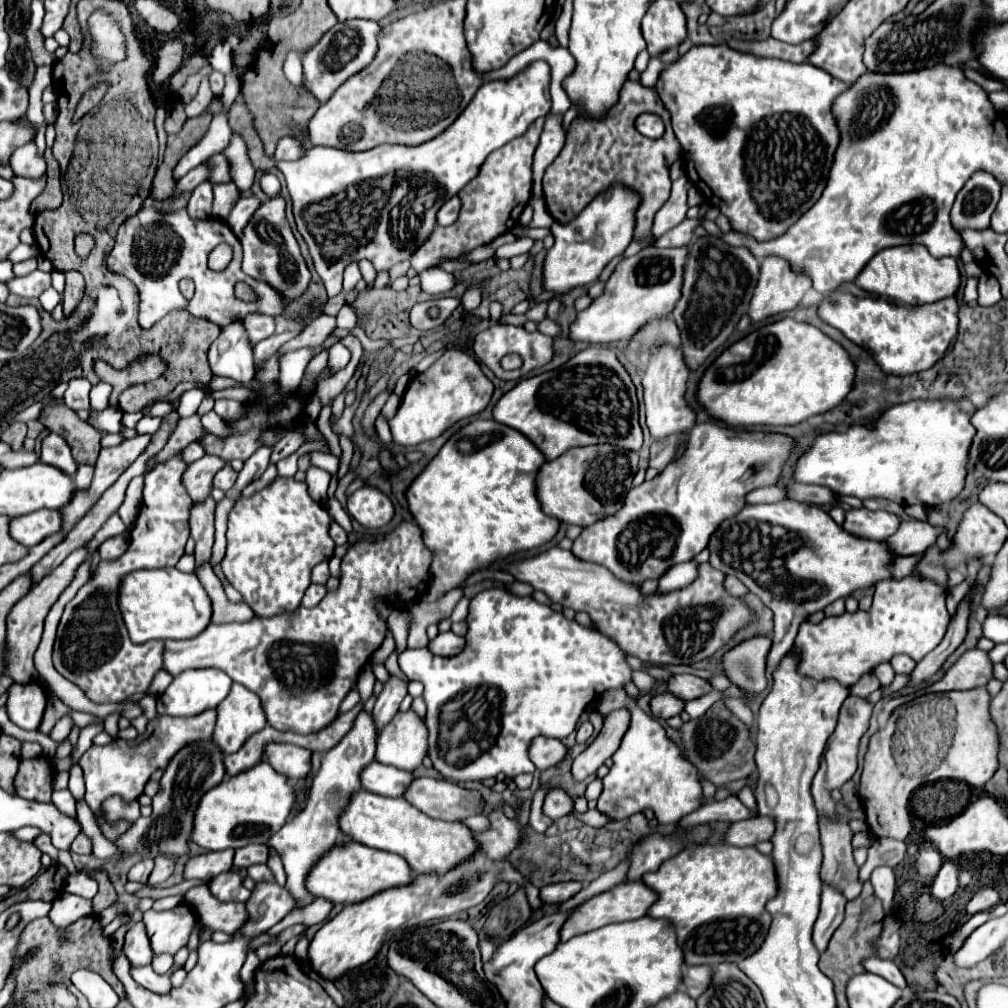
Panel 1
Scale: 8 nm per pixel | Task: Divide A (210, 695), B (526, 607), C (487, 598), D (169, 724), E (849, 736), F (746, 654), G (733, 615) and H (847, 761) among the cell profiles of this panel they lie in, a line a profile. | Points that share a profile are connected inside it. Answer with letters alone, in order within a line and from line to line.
A
B C
D
E H
F
G

